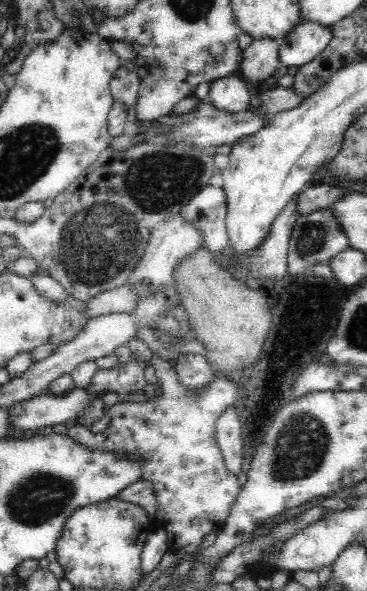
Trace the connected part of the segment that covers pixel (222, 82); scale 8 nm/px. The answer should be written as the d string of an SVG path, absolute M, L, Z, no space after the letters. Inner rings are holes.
M237 77L220 78L209 84L208 100L217 110L242 112L250 107L249 99L253 96L247 84Z

